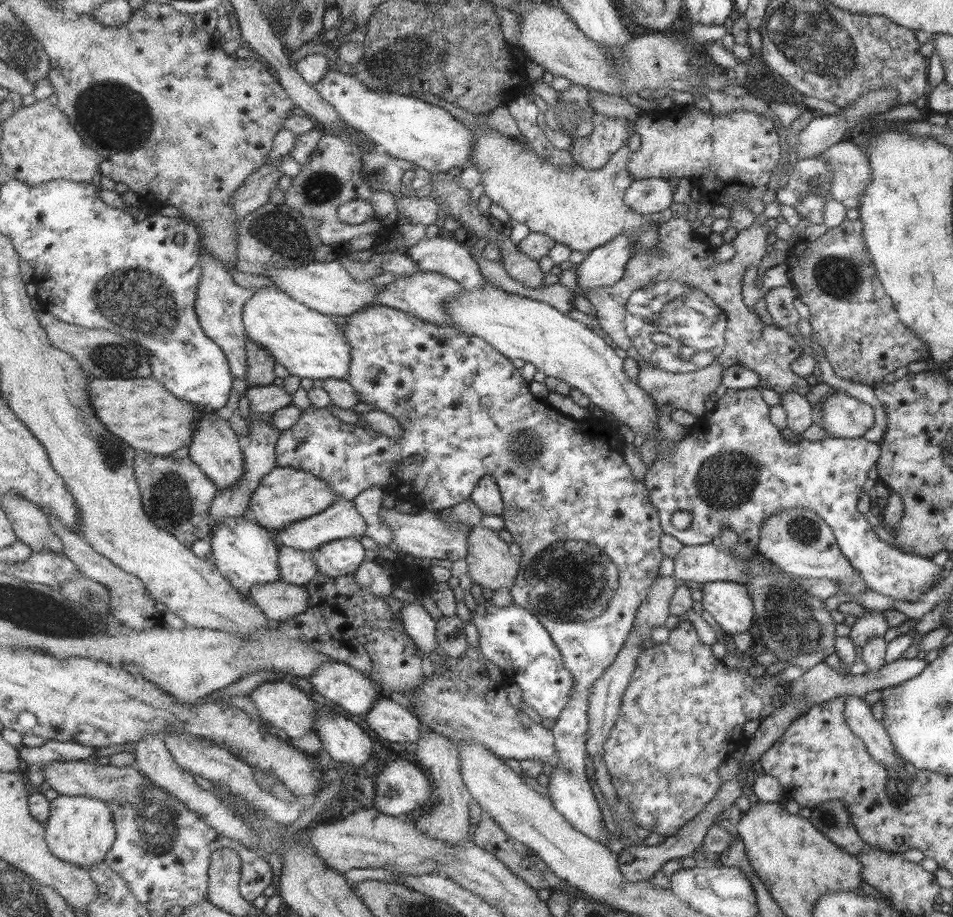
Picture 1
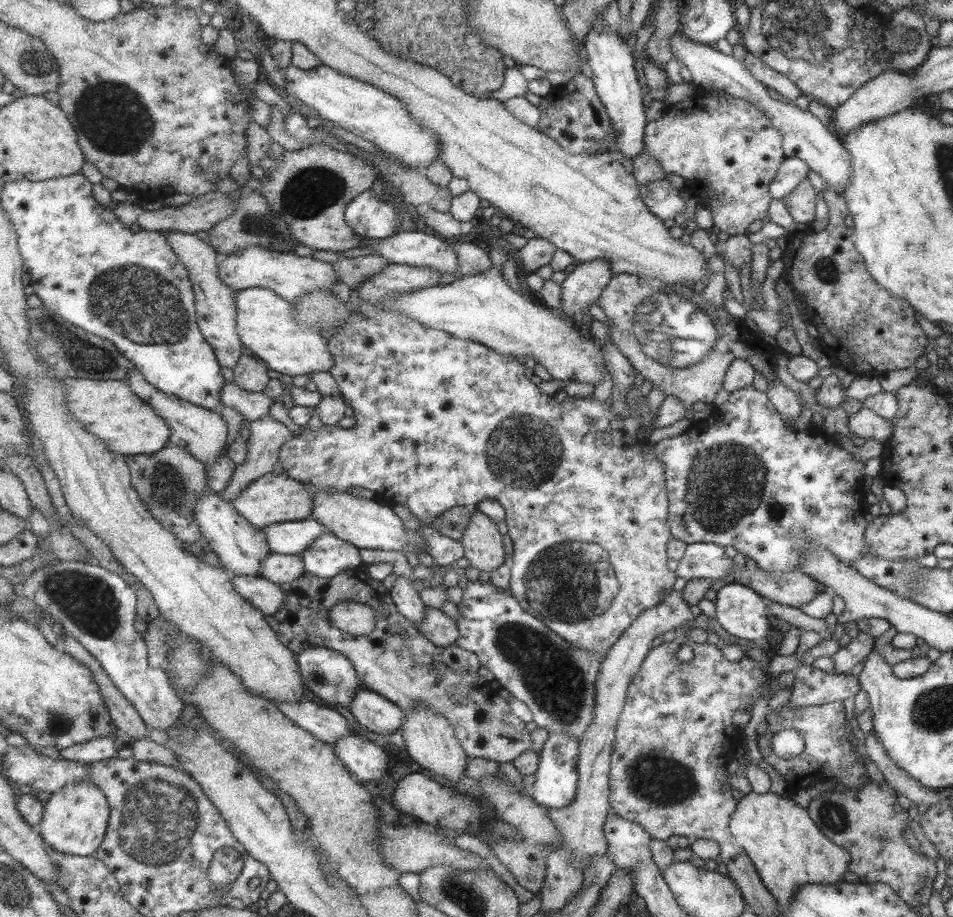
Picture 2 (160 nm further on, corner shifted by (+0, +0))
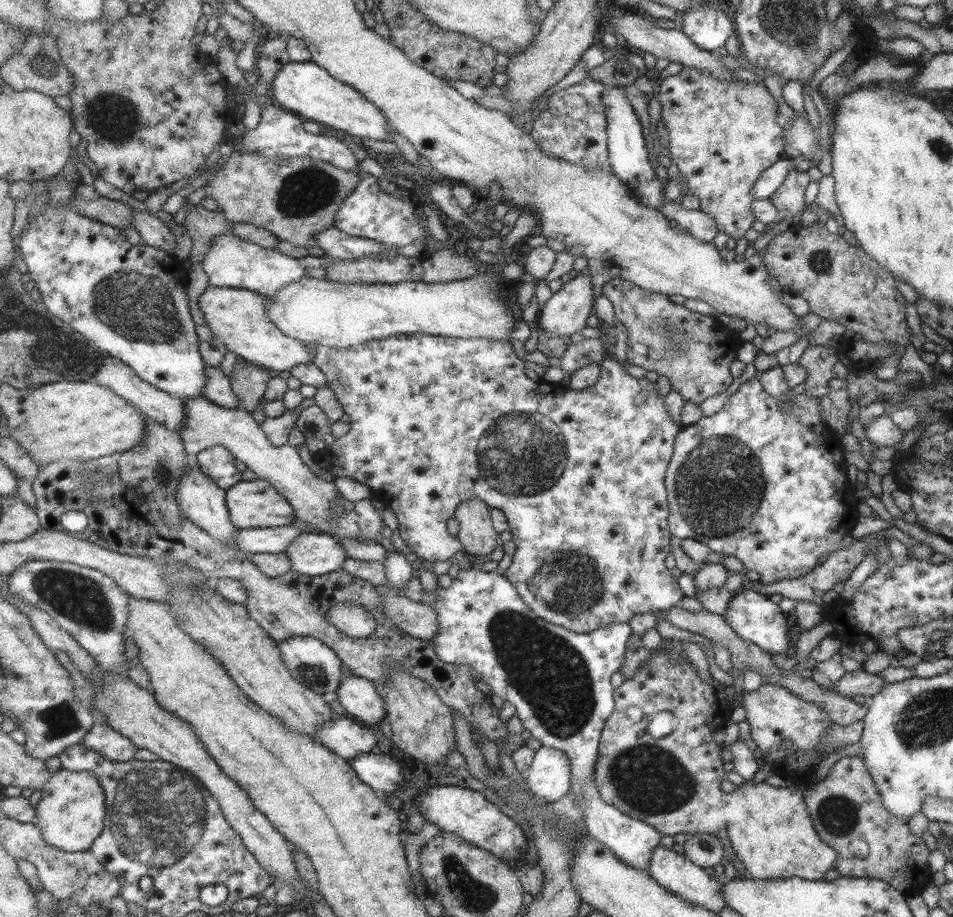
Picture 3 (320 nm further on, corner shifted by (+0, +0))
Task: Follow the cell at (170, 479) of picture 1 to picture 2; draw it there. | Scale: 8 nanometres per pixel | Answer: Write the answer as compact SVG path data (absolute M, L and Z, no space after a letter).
M173 442L153 454L128 455L133 488L139 493L153 518L160 521L165 530L173 532L185 543L194 543L204 538L196 521L196 500L202 492L211 491L206 464L197 460L187 447Z

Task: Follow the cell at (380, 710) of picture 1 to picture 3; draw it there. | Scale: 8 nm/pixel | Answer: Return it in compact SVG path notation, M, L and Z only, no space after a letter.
M347 671L336 698L350 717L365 726L377 728L381 720L387 719L386 702L380 689L371 680Z

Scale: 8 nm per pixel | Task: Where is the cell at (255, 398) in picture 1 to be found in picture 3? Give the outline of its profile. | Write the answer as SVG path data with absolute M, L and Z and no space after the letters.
M207 367L206 375L204 396L223 408L239 409L240 404L232 387L231 376L223 374L220 367Z

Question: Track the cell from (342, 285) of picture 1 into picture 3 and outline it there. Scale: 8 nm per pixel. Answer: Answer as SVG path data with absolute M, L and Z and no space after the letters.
M231 233L214 236L210 244L212 245L202 263L210 280L209 286L240 288L272 297L285 285L307 278L306 270L309 267L305 267L299 258L282 254L277 249L245 242Z

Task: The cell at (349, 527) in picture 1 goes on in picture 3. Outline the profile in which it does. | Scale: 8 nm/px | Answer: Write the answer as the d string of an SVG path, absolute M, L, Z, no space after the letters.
M291 525L279 528L237 529L234 542L246 554L285 553L287 547L306 532Z

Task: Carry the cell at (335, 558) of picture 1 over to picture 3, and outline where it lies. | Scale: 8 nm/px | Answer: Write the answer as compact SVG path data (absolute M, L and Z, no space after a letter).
M303 533L287 547L292 570L305 576L323 576L342 568L348 559L340 541L325 533Z

